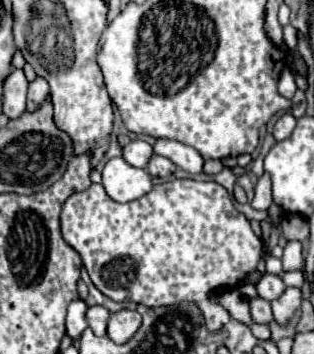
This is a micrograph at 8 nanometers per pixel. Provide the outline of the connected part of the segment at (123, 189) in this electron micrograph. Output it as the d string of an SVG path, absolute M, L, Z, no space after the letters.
M112 157L102 169L102 185L106 193L118 201L134 201L152 189L152 179L144 169L128 165L122 157Z

